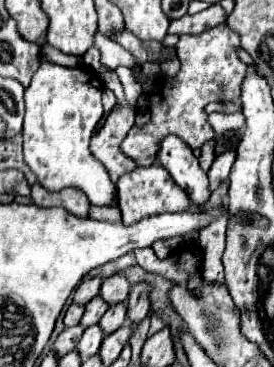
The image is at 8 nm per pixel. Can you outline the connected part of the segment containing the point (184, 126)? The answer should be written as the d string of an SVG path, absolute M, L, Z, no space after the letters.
M219 24L197 36L179 36L175 50L181 58L181 70L171 78L165 76L155 82L153 90L147 94L151 118L145 126L133 126L129 130L121 142L121 152L133 158L137 166L151 166L157 160L161 140L169 134L177 134L193 150L215 138L205 106L209 102L235 102L241 96L241 82L247 74L247 64L241 62L237 54L239 48L239 34L235 34L227 24Z

